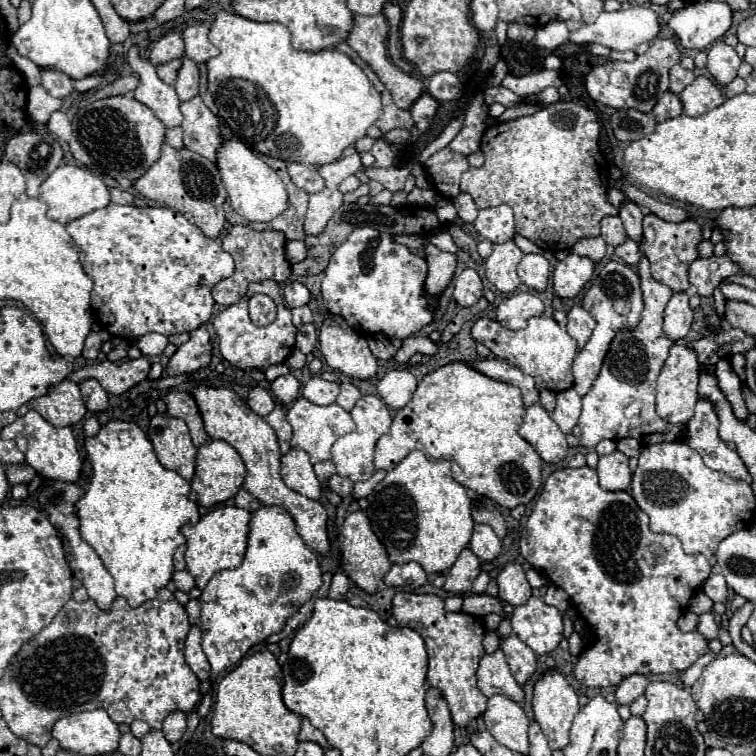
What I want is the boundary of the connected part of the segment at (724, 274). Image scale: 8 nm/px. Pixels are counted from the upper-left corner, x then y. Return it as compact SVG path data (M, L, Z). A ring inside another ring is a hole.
M712 256L712 258L698 258L690 266L690 284L696 288L698 296L712 296L718 284L734 274L742 274L738 262L728 256Z

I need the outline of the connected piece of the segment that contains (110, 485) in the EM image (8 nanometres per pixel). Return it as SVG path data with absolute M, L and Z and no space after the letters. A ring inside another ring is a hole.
M110 420L96 436L86 438L84 448L92 462L92 480L86 494L76 502L80 516L80 536L96 550L112 574L116 582L116 594L124 596L130 606L140 606L146 600L152 600L156 592L170 582L174 572L172 556L176 548L184 544L180 528L184 524L198 522L198 504L188 496L190 482L158 462L152 442L136 422Z

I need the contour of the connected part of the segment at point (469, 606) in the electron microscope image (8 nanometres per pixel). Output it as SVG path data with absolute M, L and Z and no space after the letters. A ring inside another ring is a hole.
M470 594L470 596L466 596L462 610L464 610L466 614L478 616L478 618L484 618L484 616L490 614L490 612L496 612L496 614L500 614L500 616L504 614L500 600L494 598L494 596L490 596L490 594L480 594L480 596Z

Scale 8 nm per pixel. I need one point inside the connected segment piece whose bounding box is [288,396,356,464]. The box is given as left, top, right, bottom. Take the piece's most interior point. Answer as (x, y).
(316, 428)

